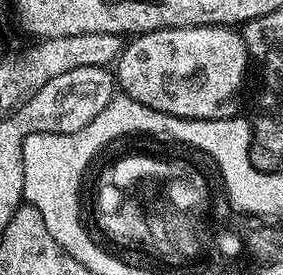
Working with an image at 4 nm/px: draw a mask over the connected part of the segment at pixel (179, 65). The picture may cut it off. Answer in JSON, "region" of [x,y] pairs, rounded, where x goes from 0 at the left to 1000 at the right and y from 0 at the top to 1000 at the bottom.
{"region":[[[774,95],[763,102],[583,102],[548,116],[516,116],[505,131],[470,135],[435,171],[428,204],[410,222],[417,247],[417,305],[435,338],[463,349],[481,371],[523,385],[537,400],[565,400],[597,422],[633,422],[654,436],[809,436],[830,418],[827,360],[841,349],[841,331],[855,320],[855,287],[869,276],[869,233],[876,247],[876,207],[869,196],[869,156],[855,149],[855,127],[813,95]]]}

